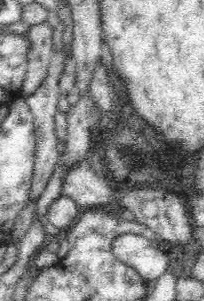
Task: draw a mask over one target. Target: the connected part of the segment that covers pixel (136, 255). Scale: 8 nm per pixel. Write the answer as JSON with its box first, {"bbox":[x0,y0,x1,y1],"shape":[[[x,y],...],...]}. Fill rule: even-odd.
{"bbox":[112,233,168,281],"shape":[[[125,233],[112,241],[112,252],[145,281],[157,279],[168,268],[168,257],[151,238]]]}

